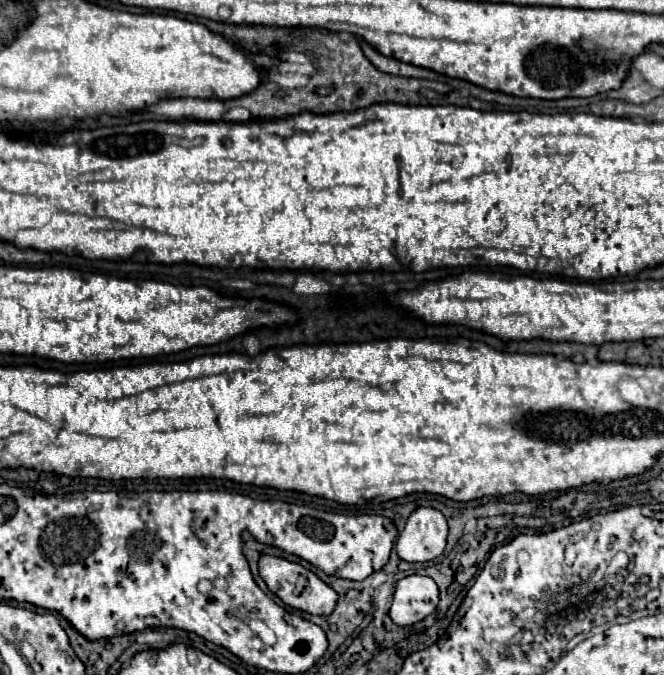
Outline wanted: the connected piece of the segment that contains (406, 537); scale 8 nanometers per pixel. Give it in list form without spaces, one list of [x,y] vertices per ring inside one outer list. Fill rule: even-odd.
[[[416,508],[398,536],[398,556],[406,562],[430,562],[446,548],[448,524],[434,508]]]

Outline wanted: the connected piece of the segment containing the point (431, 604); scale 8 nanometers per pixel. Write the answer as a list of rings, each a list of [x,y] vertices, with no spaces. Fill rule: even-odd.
[[[406,576],[396,584],[390,618],[398,626],[412,626],[430,616],[438,606],[438,586],[428,576]]]

